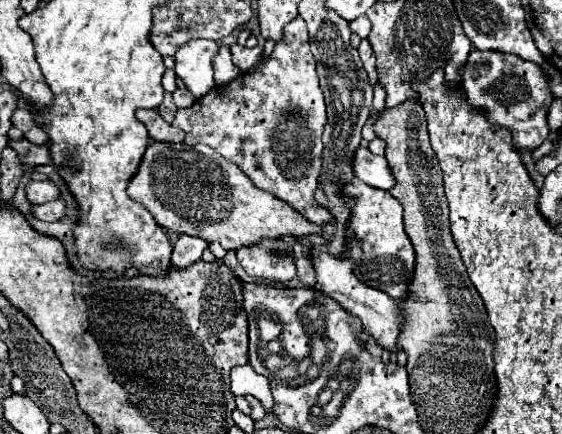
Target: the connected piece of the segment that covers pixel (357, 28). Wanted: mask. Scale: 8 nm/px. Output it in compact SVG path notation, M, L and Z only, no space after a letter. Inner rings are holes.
M361 16L361 18L353 20L353 22L349 24L349 28L351 28L351 32L355 32L355 34L363 40L363 38L367 38L367 36L369 36L371 24L369 24L369 18L367 18L367 16Z

